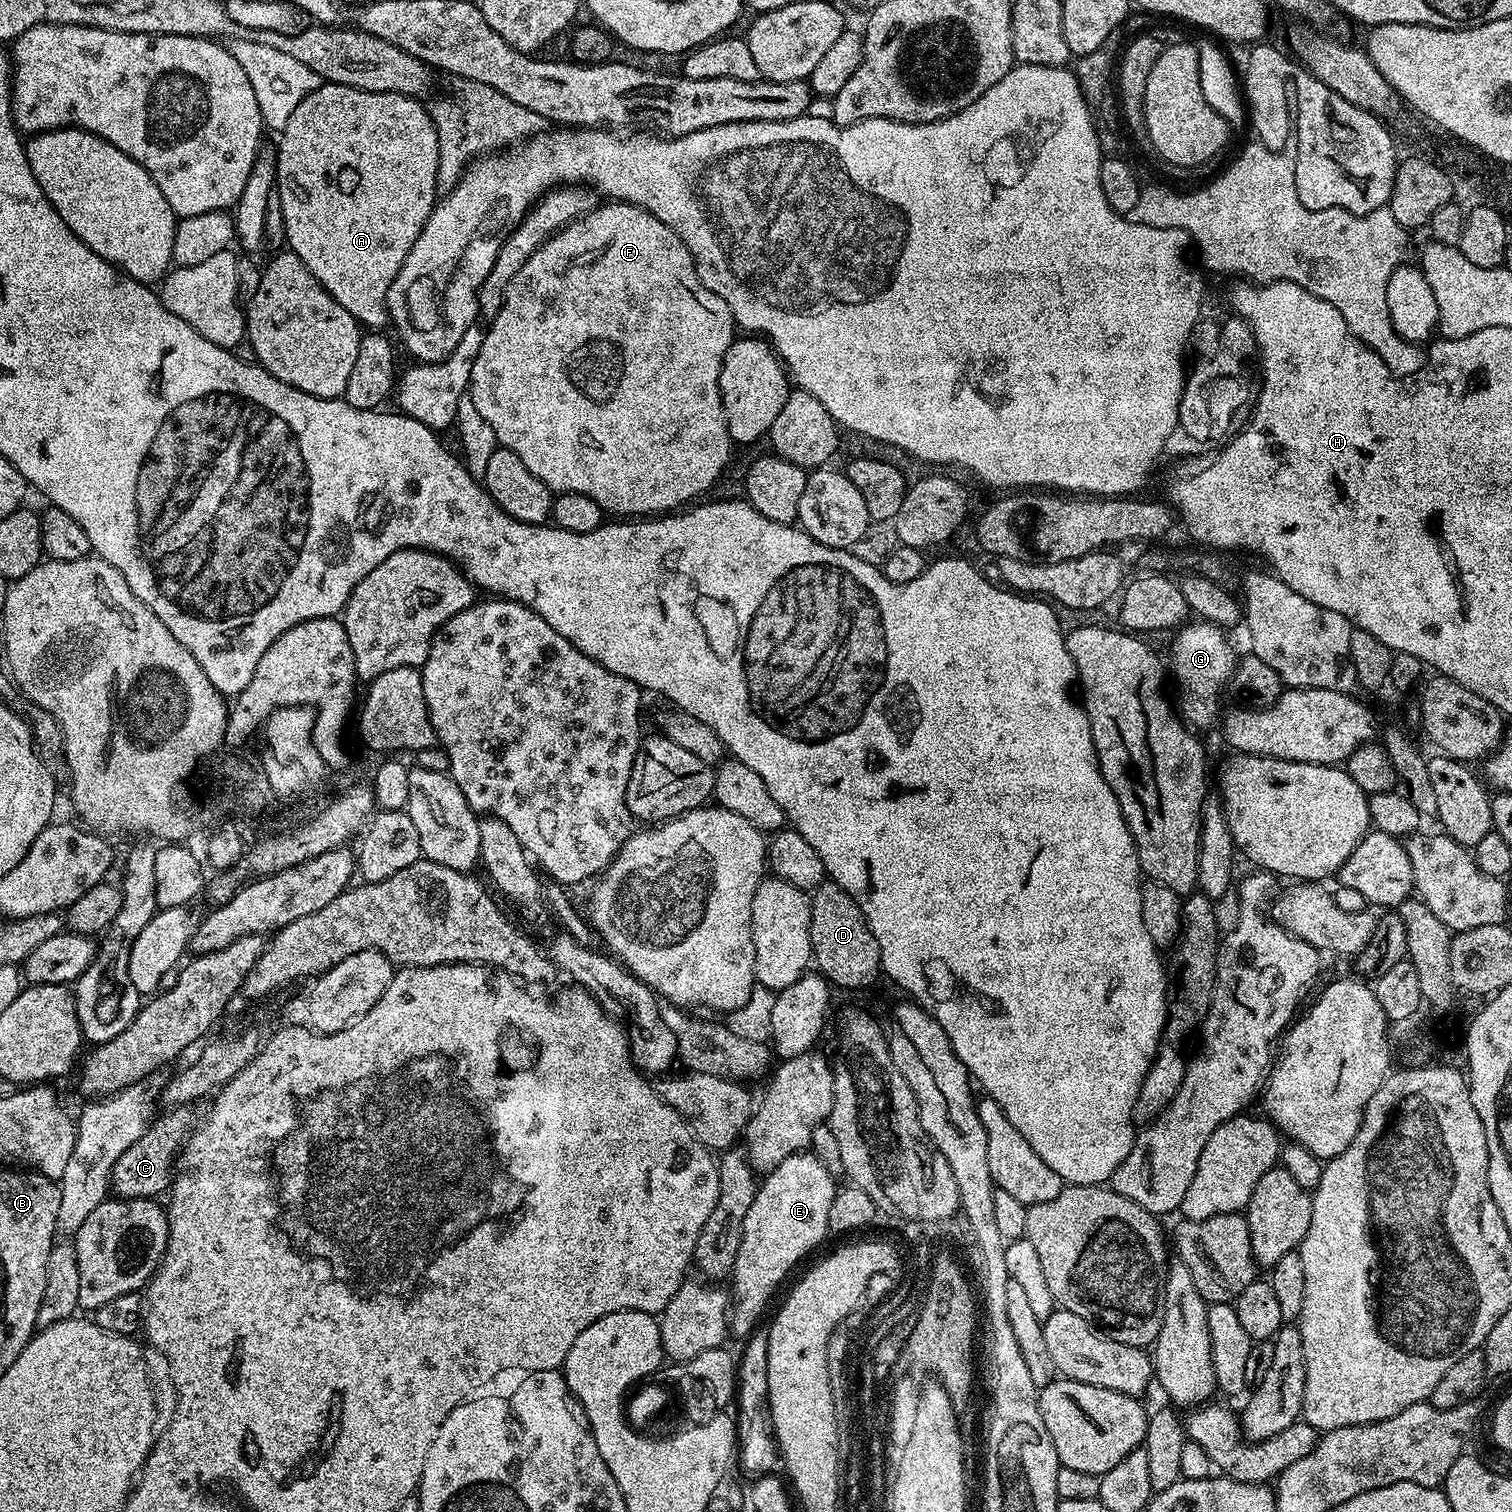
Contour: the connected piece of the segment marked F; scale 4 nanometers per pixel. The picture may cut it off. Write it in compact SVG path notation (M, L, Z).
M604 202L590 214L554 233L547 242L538 246L538 250L534 250L534 254L530 254L530 258L526 258L526 266L514 274L510 286L506 286L498 314L487 325L482 350L478 350L478 358L474 358L470 394L478 414L482 414L490 430L494 430L497 445L514 450L514 454L522 458L526 470L530 470L530 474L551 488L553 493L586 494L586 498L594 498L605 513L617 512L620 518L668 514L700 498L695 496L702 495L707 488L709 491L729 467L728 455L734 451L734 445L728 437L720 397L720 371L726 350L734 339L732 331L737 331L737 328L730 306L726 306L718 294L706 290L698 278L690 250L686 250L682 238L678 238L670 226L658 222L654 214L633 204Z

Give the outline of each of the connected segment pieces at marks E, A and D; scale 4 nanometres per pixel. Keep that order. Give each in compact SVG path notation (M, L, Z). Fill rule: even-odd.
M812 1150L794 1153L759 1181L746 1222L742 1222L742 1242L730 1277L730 1332L733 1337L746 1338L757 1328L768 1299L787 1278L788 1271L829 1235L830 1202L834 1202L837 1191L837 1177L828 1173Z
M321 83L318 90L311 92L302 102L298 102L294 114L290 114L290 122L286 122L284 131L279 133L280 148L276 152L276 187L274 191L280 196L282 202L282 218L286 226L287 247L302 262L306 262L306 270L318 278L318 282L365 329L380 330L383 324L389 323L388 315L388 291L390 282L402 270L402 262L406 262L406 256L410 254L410 248L422 234L422 226L430 218L432 209L435 208L438 199L436 190L436 175L438 174L438 134L432 121L431 111L423 108L419 99L403 96L397 92L363 92L350 86L341 84Z
M820 884L811 893L810 942L812 959L829 985L840 988L868 988L881 975L880 947L870 930L867 918L842 886Z

